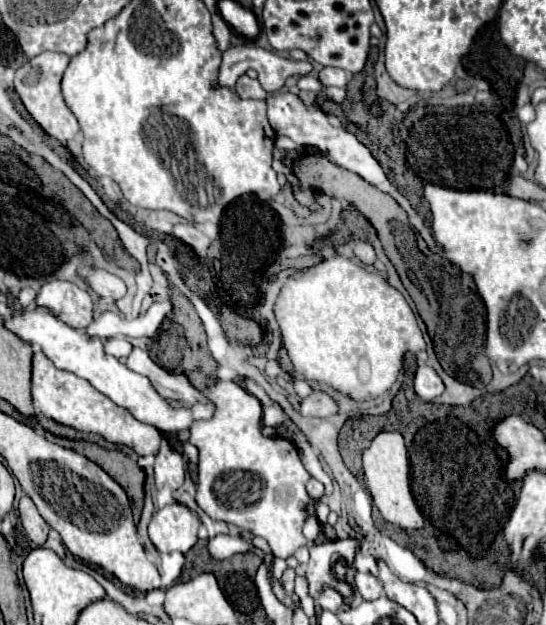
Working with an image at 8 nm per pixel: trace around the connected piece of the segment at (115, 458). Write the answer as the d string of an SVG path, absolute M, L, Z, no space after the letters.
M75 441L75 445L77 445L75 449L81 455L87 455L87 459L99 463L99 467L103 467L127 491L127 497L129 497L131 509L133 509L133 517L135 517L135 521L139 521L139 515L143 509L143 481L145 481L143 469L119 449L109 451L105 447L89 443L89 441Z

